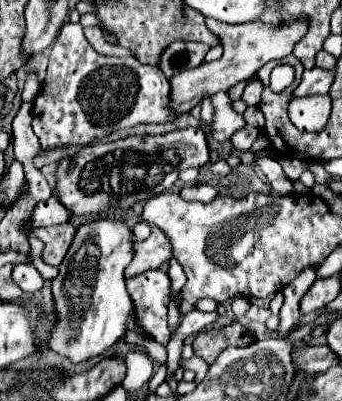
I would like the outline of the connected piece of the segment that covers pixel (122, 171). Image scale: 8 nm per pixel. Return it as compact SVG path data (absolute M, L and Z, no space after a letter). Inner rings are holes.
M184 128L166 134L128 136L112 142L96 142L60 160L56 170L56 192L74 214L112 214L114 208L124 212L134 202L142 202L150 196L158 196L170 190L180 170L198 168L208 162L210 146L202 128ZM70 160L74 162L72 172L68 170Z

